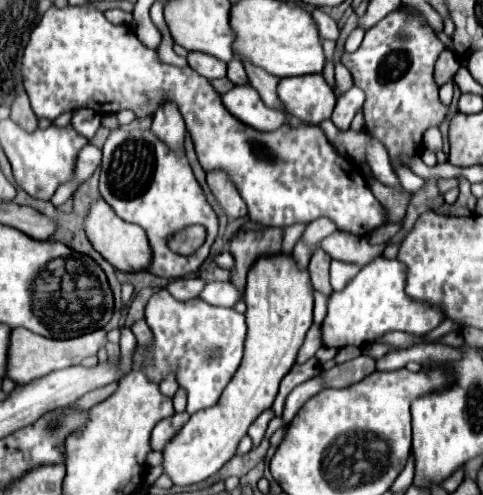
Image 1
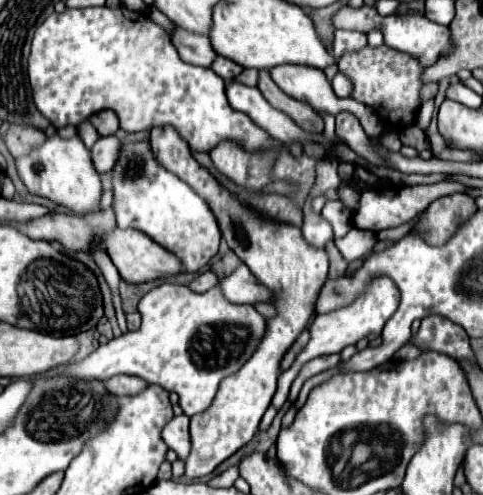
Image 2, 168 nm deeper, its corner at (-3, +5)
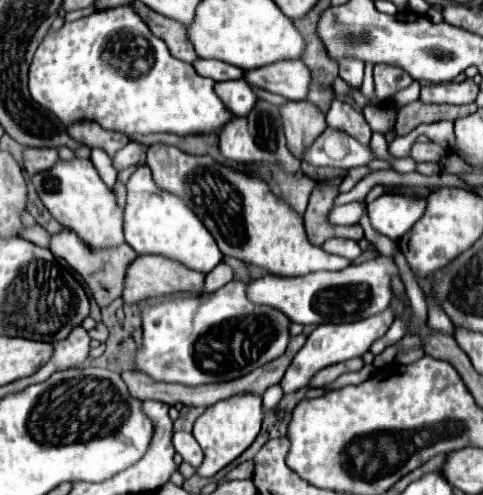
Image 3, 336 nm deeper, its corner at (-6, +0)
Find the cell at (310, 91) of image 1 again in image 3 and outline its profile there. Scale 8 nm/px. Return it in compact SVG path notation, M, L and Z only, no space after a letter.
M282 60L258 70L244 72L244 78L268 92L280 94L286 100L306 100L312 84L310 68L302 60Z

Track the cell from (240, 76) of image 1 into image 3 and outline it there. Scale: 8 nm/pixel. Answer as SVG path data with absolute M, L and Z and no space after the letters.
M196 60L194 62L194 68L198 74L202 76L208 76L216 82L222 82L222 80L240 80L244 78L244 72L232 64L226 64L226 62L220 62L220 60Z

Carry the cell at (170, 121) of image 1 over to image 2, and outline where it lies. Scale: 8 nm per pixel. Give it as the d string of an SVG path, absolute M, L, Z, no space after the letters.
M173 127L151 129L149 143L157 163L167 171L175 173L181 181L189 183L189 187L207 201L219 223L221 237L227 241L229 249L251 269L251 273L265 287L277 293L275 307L279 315L275 319L269 319L267 335L263 337L259 351L255 351L255 355L247 361L247 365L243 365L235 375L223 379L209 409L191 417L193 449L189 459L185 461L185 475L197 479L209 475L219 463L223 463L229 455L233 455L237 449L247 445L257 433L259 421L265 409L269 407L277 387L277 377L281 373L279 371L281 357L285 355L287 347L291 347L293 339L297 339L299 333L305 329L313 313L313 303L317 299L317 293L325 283L323 279L327 279L329 257L325 249L309 245L303 239L299 227L271 221L251 211L251 207L245 207L235 195L231 195L223 185L219 185L219 181L205 167L201 167L193 159L187 143L179 137L179 133Z

